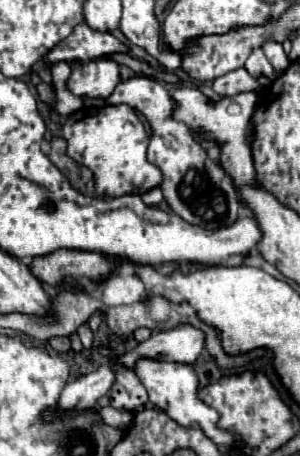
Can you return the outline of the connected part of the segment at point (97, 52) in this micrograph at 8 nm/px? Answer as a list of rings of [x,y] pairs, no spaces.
[[[84,22],[78,24],[70,38],[66,38],[64,42],[60,42],[60,46],[56,46],[56,50],[50,50],[46,54],[46,58],[50,62],[90,62],[94,58],[112,54],[112,52],[124,52],[124,44],[120,44],[112,34],[104,34],[104,32],[96,32],[90,26],[86,26]]]

